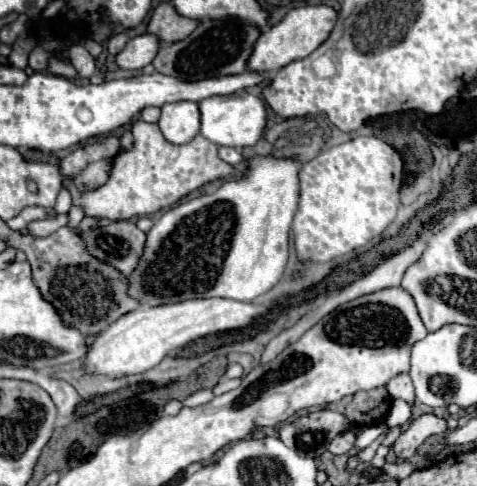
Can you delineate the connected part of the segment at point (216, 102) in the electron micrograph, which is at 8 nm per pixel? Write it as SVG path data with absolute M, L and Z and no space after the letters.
M231 94L231 96L213 96L199 102L201 108L201 134L219 146L245 148L253 146L265 130L267 124L267 106L255 94Z

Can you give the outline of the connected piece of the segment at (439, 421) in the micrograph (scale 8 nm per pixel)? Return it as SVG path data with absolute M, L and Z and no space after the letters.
M421 414L419 418L411 420L409 428L397 438L397 442L393 444L393 452L397 458L409 460L429 436L445 432L447 432L447 422L443 418L437 418L435 414Z

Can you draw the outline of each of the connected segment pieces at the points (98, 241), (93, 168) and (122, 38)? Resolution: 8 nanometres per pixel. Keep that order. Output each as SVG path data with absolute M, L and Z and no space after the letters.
M119 220L85 232L83 242L87 252L93 254L97 260L129 276L143 254L145 232L141 232L129 220Z
M99 160L99 162L93 162L89 164L75 180L73 184L81 190L93 190L93 188L99 188L101 184L107 182L107 176L109 176L109 168L111 168L111 160Z
M115 34L111 40L109 40L109 54L119 54L123 48L125 48L125 44L127 44L127 34Z

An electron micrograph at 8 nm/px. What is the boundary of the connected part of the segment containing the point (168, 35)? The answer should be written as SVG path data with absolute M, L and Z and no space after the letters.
M163 2L153 10L147 32L157 34L161 38L161 42L173 44L173 42L179 42L179 40L187 38L195 30L197 24L199 24L197 20L181 18L181 14L177 14L173 10L171 2Z

